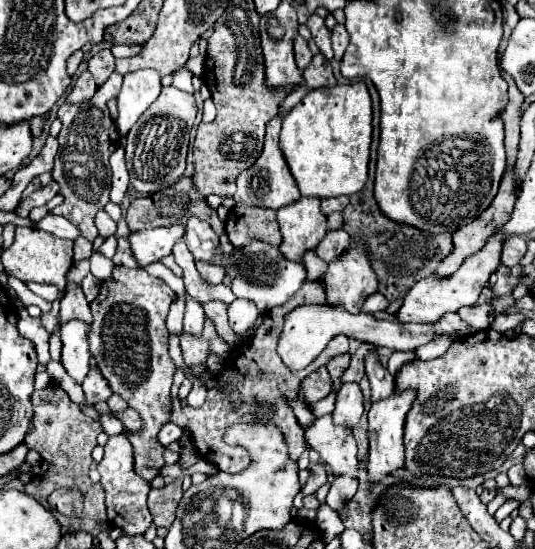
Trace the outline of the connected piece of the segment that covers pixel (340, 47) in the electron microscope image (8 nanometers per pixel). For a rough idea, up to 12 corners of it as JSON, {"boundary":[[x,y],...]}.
{"boundary":[[343,24],[333,28],[333,58],[339,62],[349,44]]}

